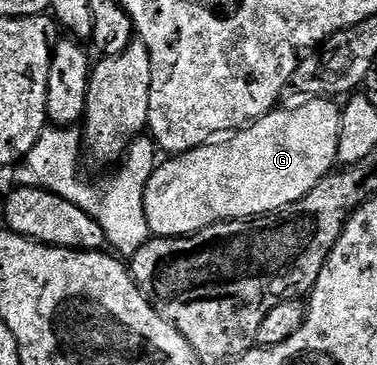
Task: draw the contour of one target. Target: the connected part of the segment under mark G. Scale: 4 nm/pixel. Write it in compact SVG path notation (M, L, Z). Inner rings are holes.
M333 99L303 102L294 110L276 108L228 139L159 163L145 189L151 233L162 238L186 237L216 223L277 213L307 195L337 163L342 112Z

